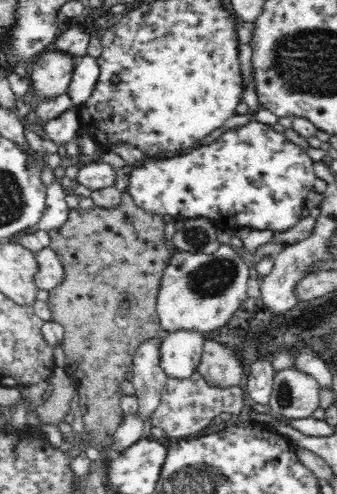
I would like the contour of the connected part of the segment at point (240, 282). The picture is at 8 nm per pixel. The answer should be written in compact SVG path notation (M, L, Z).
M225 239L214 254L192 254L172 249L169 256L156 303L161 330L165 334L187 330L206 336L226 327L248 299L249 273L244 265L248 262L240 258Z

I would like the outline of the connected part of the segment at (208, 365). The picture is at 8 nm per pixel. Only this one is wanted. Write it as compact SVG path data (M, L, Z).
M205 341L198 368L200 375L212 388L232 388L243 385L246 371L230 349L214 341Z

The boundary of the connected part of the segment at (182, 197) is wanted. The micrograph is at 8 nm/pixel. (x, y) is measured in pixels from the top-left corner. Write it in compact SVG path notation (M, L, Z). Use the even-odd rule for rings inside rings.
M254 120L239 130L224 133L210 146L196 146L179 156L146 159L142 165L128 168L125 174L129 178L127 192L140 208L162 217L168 214L174 219L206 218L226 236L240 226L282 233L299 224L304 200L313 191L317 179L314 164L307 152L292 144L284 134Z

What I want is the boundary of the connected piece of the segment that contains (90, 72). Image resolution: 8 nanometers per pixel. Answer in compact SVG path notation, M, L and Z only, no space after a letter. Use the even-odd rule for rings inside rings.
M88 54L76 57L75 61L67 94L74 106L80 106L92 95L98 83L100 67L96 58Z

